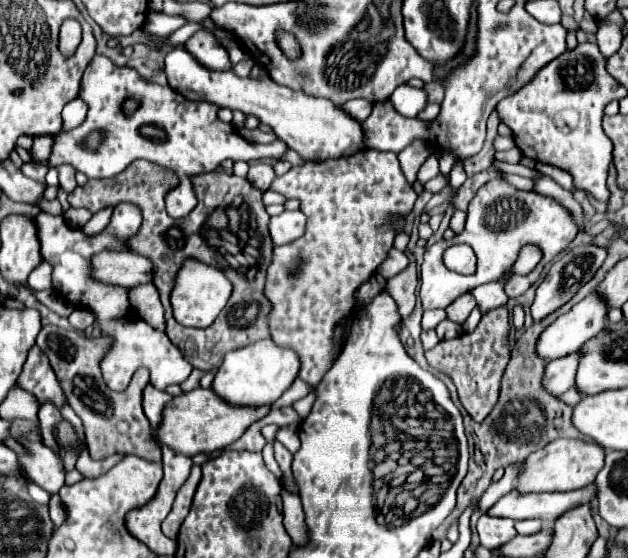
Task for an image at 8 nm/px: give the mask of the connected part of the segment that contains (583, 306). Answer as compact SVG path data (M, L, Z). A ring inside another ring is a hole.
M591 292L585 300L581 300L579 304L575 304L567 314L559 316L539 338L537 342L537 352L541 358L545 360L555 360L555 358L561 358L561 356L567 356L575 350L579 350L587 340L595 338L599 332L605 330L605 324L607 324L607 312L609 312L609 306L607 302L603 300L603 296L599 296L597 292Z

